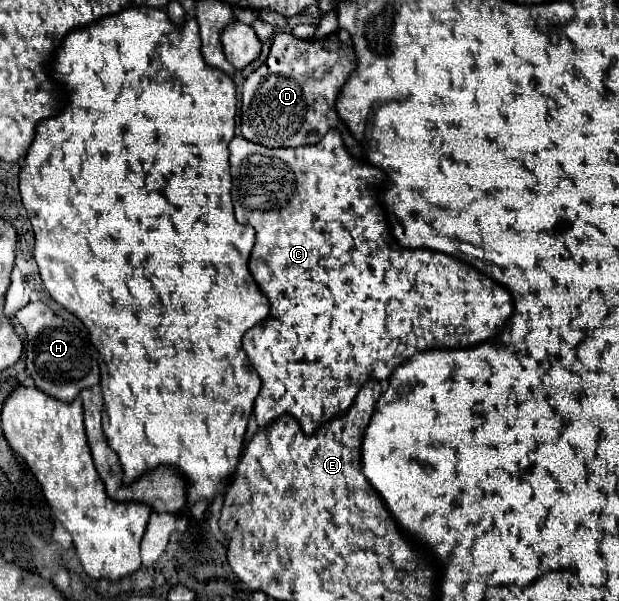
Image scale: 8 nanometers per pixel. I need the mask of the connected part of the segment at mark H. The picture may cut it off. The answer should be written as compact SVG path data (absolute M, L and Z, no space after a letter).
M41 301L29 303L17 311L17 321L25 327L27 333L27 371L43 393L71 403L83 389L99 385L99 351L91 343L89 331L81 321L61 319Z

